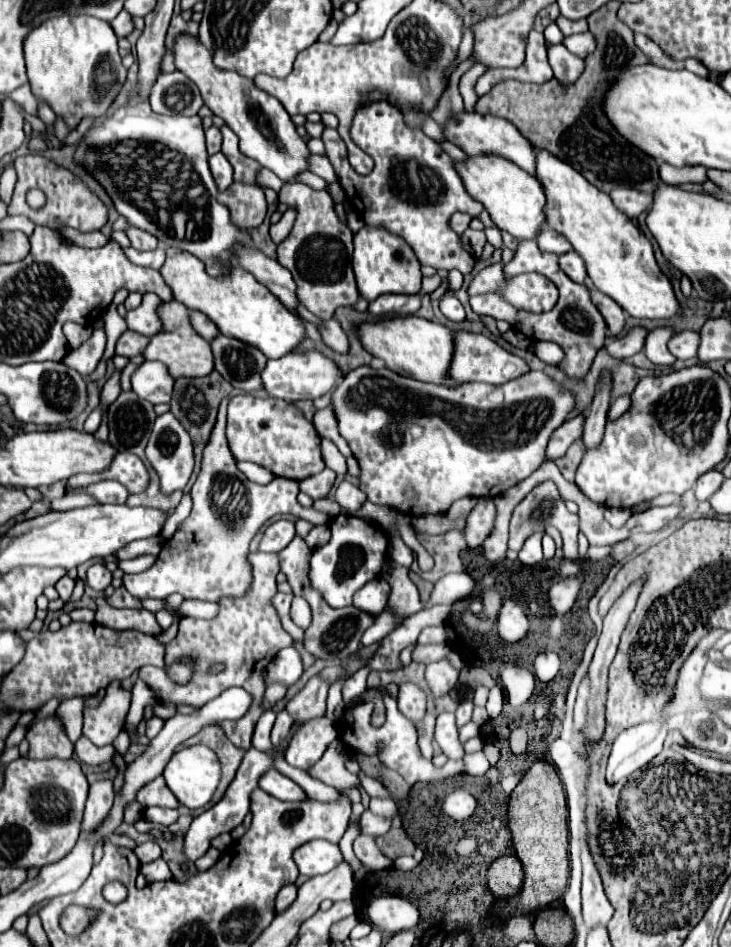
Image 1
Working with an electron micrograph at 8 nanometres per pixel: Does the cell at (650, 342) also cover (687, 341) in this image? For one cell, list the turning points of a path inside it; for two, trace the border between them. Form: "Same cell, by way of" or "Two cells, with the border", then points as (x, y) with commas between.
Two cells, with the border (674, 334), (671, 337), (671, 340), (669, 341), (668, 348), (669, 351), (676, 357), (676, 359)

